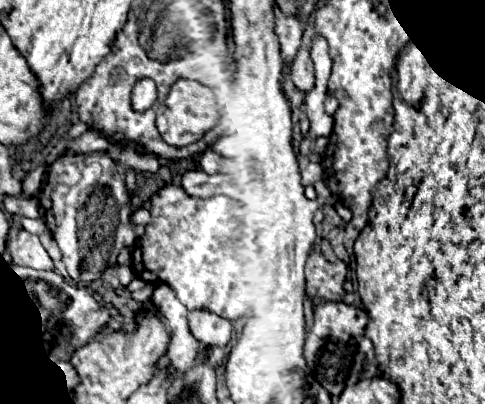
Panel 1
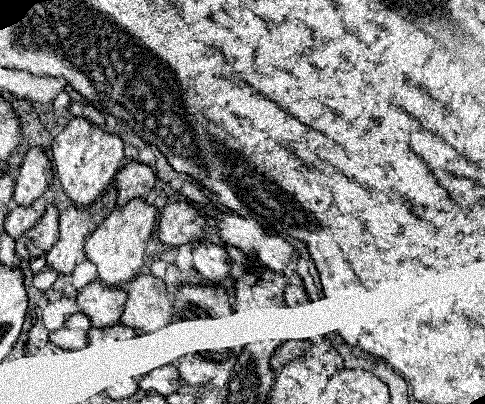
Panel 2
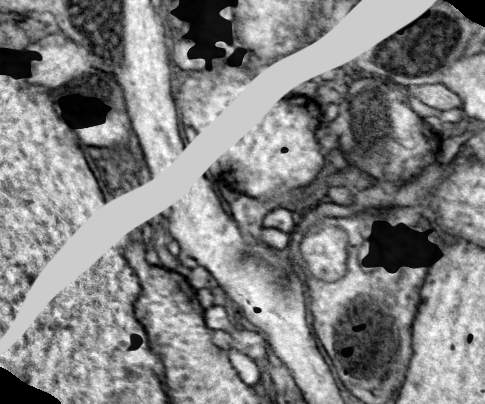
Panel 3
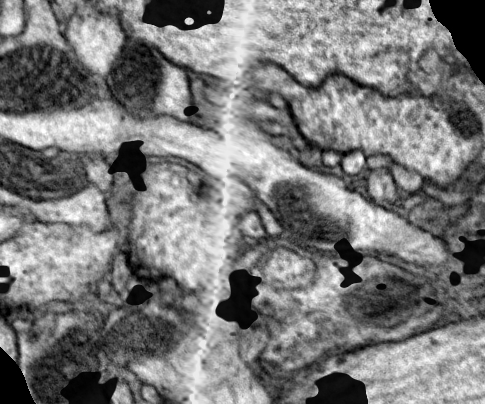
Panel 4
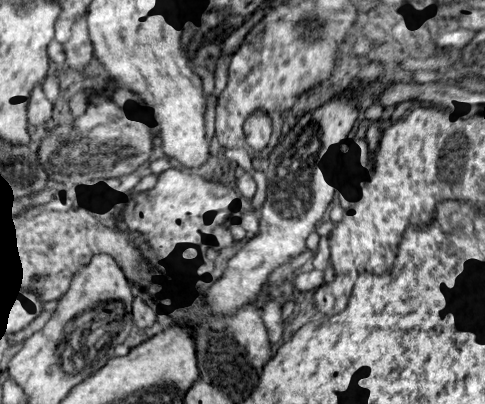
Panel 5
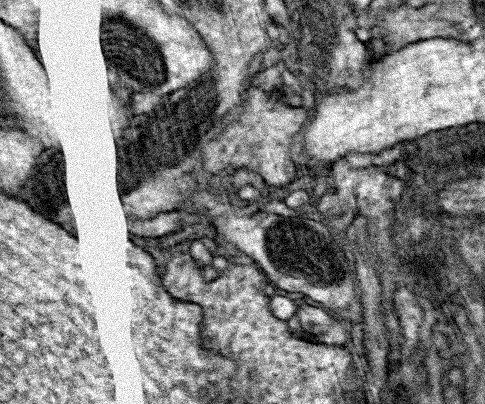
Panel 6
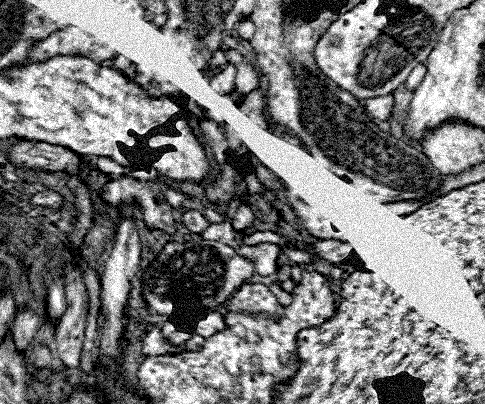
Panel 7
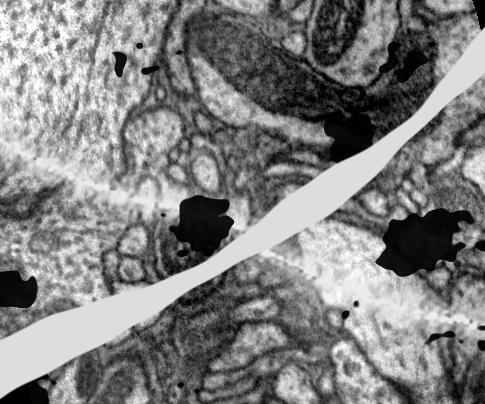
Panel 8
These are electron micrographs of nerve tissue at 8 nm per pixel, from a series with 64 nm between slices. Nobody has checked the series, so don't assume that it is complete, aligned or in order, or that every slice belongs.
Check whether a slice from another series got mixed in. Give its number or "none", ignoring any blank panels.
2

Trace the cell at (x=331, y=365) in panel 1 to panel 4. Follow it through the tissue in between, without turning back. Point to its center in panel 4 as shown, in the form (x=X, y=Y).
(x=144, y=81)

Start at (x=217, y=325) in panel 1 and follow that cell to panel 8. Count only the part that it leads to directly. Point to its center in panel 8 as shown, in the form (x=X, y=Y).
(x=293, y=44)

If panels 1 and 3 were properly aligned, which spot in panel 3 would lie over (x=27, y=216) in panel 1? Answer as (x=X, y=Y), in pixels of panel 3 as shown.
(x=448, y=123)

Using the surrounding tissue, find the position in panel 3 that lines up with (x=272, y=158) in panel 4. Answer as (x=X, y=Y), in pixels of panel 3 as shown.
(x=201, y=244)

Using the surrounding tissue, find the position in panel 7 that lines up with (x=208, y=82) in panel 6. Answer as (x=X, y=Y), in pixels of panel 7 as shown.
(x=310, y=83)

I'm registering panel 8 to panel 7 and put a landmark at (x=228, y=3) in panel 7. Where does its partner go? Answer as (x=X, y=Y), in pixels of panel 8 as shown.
(x=443, y=178)

